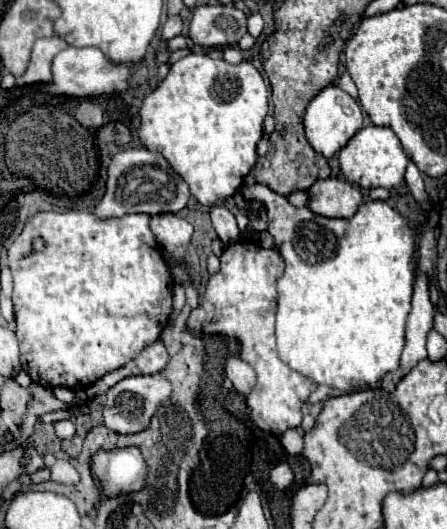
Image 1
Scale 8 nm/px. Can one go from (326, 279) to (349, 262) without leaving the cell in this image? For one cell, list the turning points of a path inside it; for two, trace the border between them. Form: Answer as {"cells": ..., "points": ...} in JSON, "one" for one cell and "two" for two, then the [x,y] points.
{"cells":"one","points":[[346,267]]}

